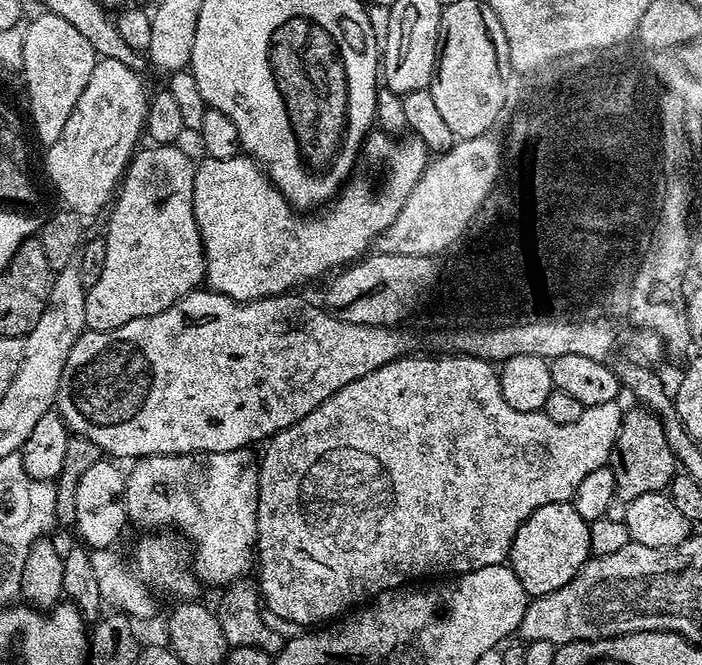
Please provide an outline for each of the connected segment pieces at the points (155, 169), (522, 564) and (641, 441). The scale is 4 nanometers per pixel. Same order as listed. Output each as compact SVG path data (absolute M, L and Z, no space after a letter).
M161 144L147 147L141 147L129 160L124 178L115 193L114 203L107 213L108 233L102 236L106 242L106 262L98 282L87 289L84 326L89 332L118 330L118 326L126 326L126 322L134 322L134 318L158 314L174 307L183 296L189 296L205 283L204 247L200 227L194 218L196 164L180 146Z
M571 502L542 506L522 522L514 534L508 560L513 574L522 582L529 597L545 596L573 580L578 570L590 558L589 521L574 510Z
M632 406L625 411L620 433L612 447L610 467L614 474L616 499L620 502L642 498L642 494L663 492L678 475L676 456L670 450L670 442L666 442L664 424L649 408Z

